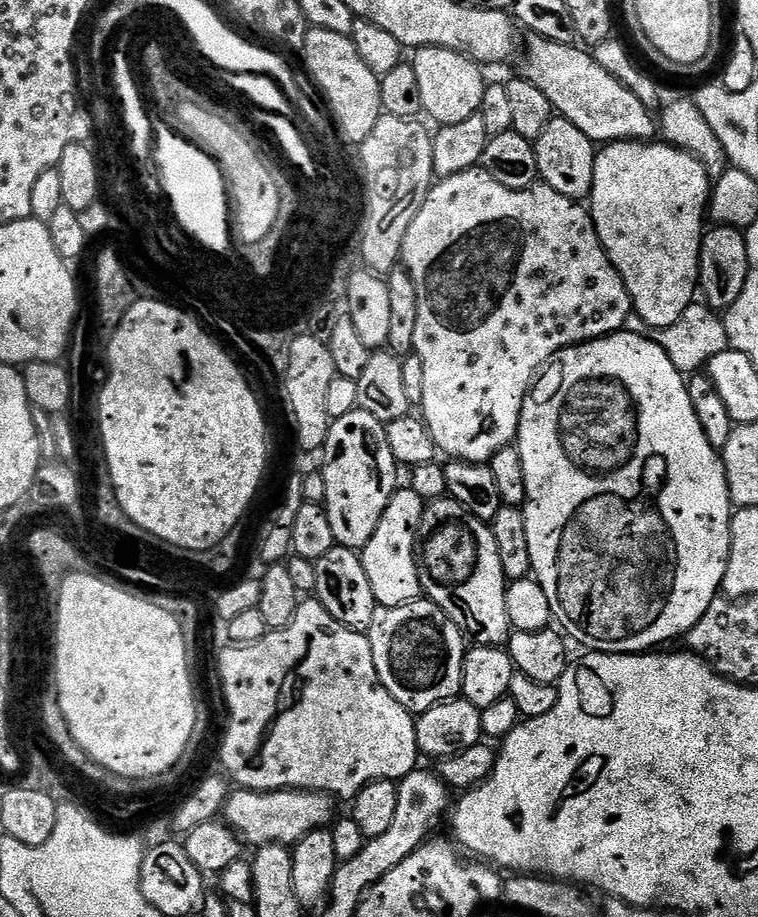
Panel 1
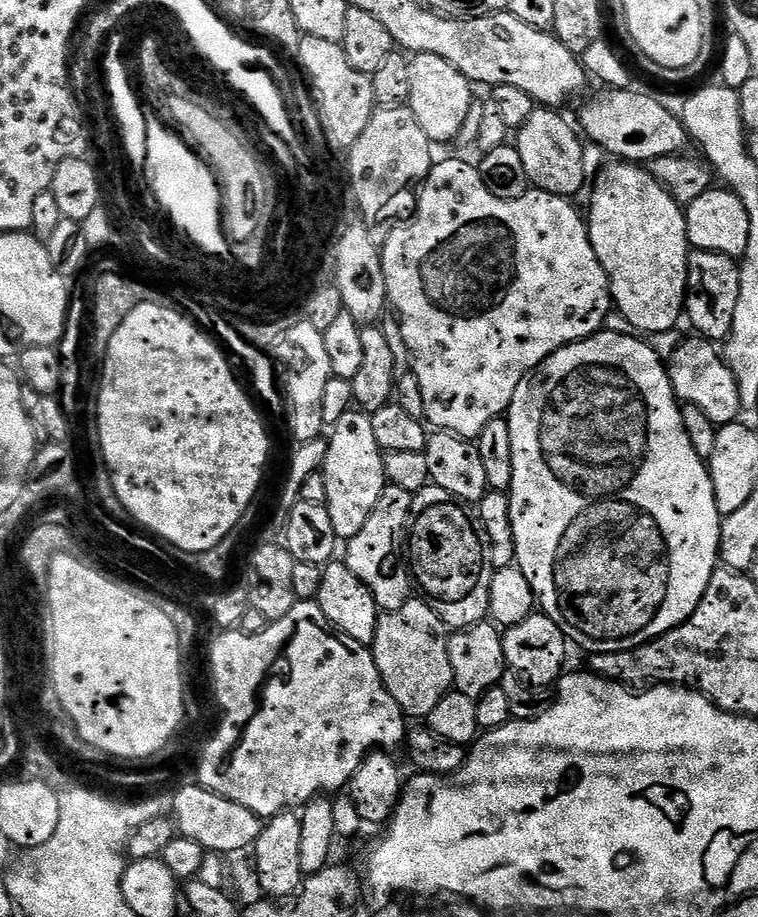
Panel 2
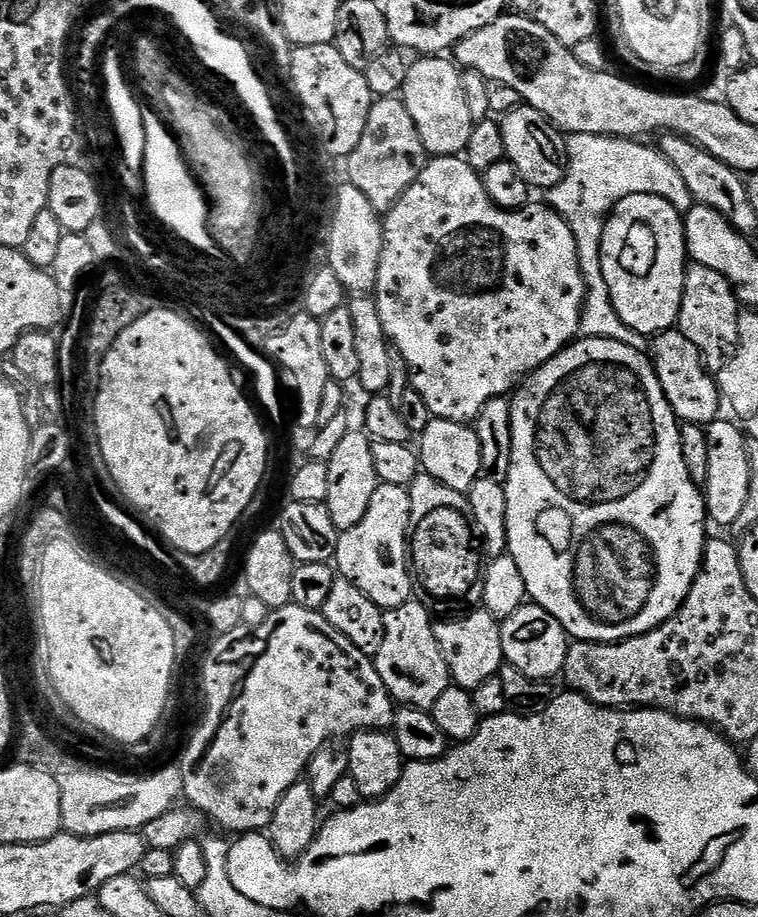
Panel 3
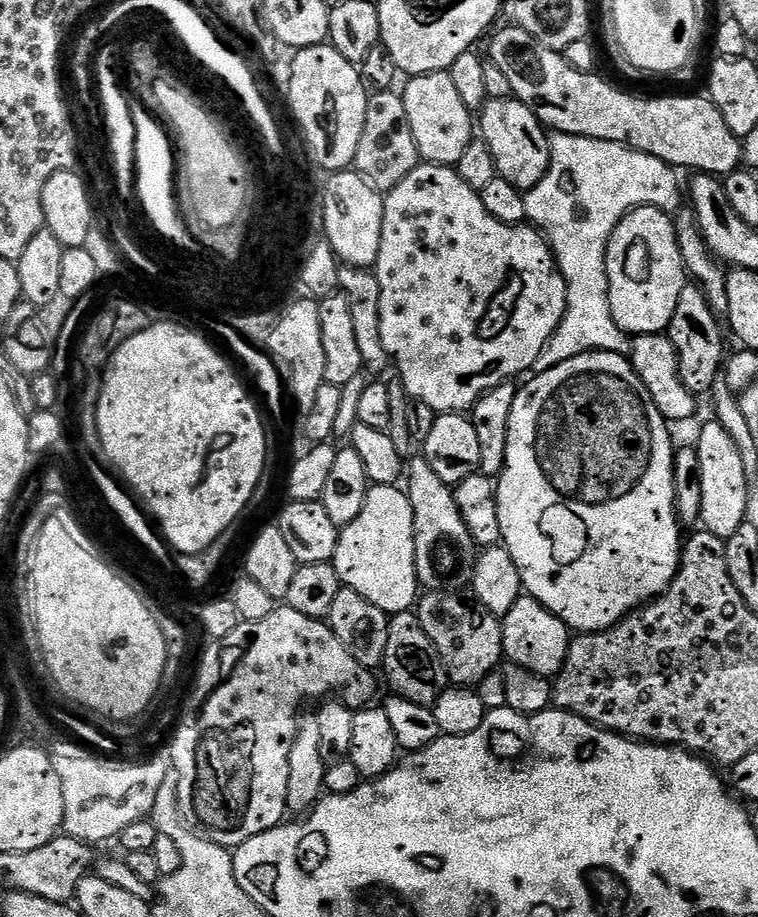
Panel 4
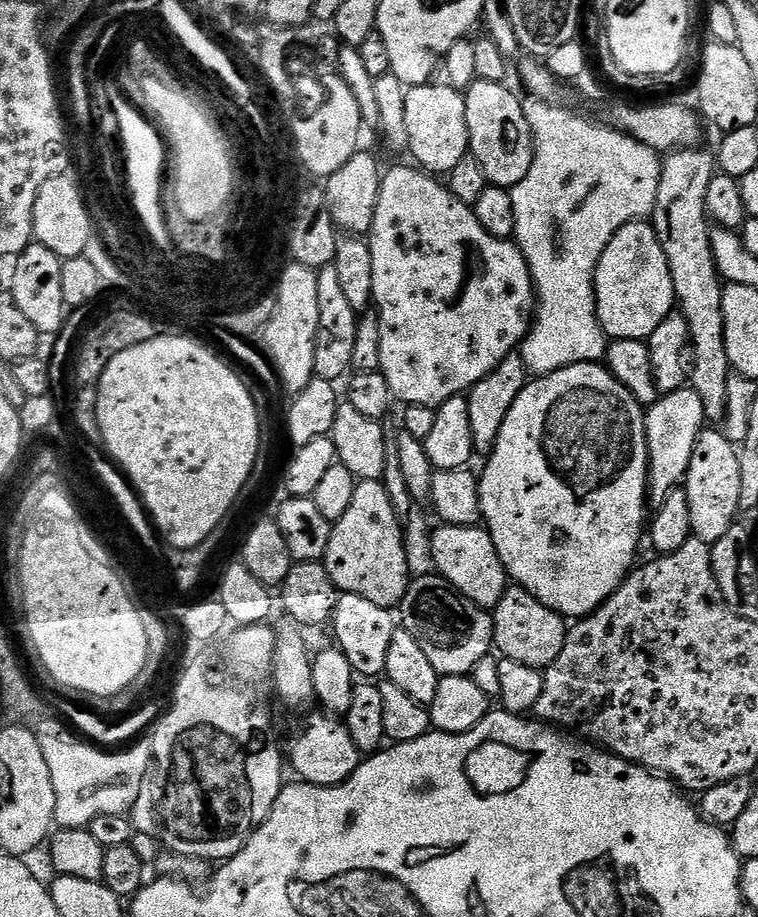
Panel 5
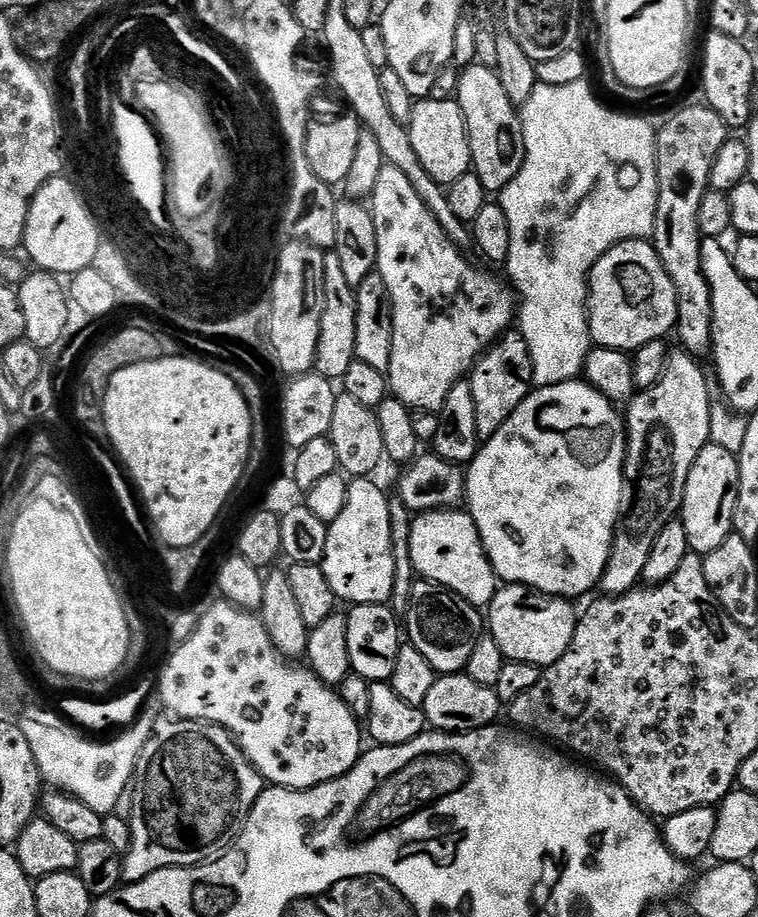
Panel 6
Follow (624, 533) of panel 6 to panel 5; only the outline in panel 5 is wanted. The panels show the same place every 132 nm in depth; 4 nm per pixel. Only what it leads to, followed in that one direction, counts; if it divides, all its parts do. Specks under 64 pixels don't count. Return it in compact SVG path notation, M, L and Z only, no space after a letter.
M691 386L682 387L669 396L661 396L647 409L644 425L648 439L647 503L657 509L666 502L666 498L674 489L683 485L687 477L694 446L706 428L702 398L698 398Z

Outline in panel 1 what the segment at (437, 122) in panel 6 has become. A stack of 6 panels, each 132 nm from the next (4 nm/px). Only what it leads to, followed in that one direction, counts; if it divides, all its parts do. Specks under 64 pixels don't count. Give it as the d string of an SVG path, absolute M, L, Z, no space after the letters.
M418 48L415 49L413 56L416 57L411 57L410 63L412 69L414 70L414 74L418 74L418 90L422 93L422 109L425 113L429 112L429 114L437 120L437 125L443 126L446 124L453 124L454 122L466 122L466 118L470 118L471 116L475 116L477 113L479 113L480 107L482 106L482 98L484 97L484 90L486 87L486 79L484 80L483 74L480 73L483 72L481 65L470 59L470 57L463 56L462 53L455 52L449 48Z

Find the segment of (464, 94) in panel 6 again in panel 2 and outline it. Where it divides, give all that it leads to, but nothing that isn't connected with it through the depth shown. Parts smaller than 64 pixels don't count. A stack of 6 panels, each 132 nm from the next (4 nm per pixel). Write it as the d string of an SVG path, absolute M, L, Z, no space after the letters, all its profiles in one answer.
M537 107L536 111L530 114L530 118L526 118L526 122L515 133L514 147L518 150L518 154L522 154L522 163L526 165L529 181L539 191L565 198L576 198L586 183L585 145L580 144L581 137L578 135L577 129L573 125L572 129L559 116L560 114L559 111L551 108Z

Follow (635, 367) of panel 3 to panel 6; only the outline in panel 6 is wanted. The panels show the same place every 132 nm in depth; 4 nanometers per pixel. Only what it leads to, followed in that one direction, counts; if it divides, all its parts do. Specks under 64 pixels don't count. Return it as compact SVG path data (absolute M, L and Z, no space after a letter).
M577 378L570 382L562 382L558 386L536 388L525 398L522 406L510 414L506 426L498 430L490 439L483 441L482 447L476 453L471 464L466 468L466 510L474 518L478 526L478 534L484 543L488 561L492 563L497 577L504 584L524 584L545 596L584 596L591 588L595 589L600 583L606 570L606 562L610 558L612 539L616 524L620 521L622 506L622 482L624 481L624 459L628 449L628 433L626 420L618 413L617 405L606 399L601 392L594 390L583 379Z

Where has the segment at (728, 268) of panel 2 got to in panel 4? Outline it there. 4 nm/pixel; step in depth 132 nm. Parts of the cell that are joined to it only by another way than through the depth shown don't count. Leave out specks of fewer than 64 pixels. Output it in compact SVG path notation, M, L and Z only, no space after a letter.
M692 282L685 283L682 294L678 294L678 306L674 309L674 318L670 318L666 334L678 354L682 386L693 394L711 393L714 382L721 379L726 364L723 331L721 317L712 309L704 289Z

